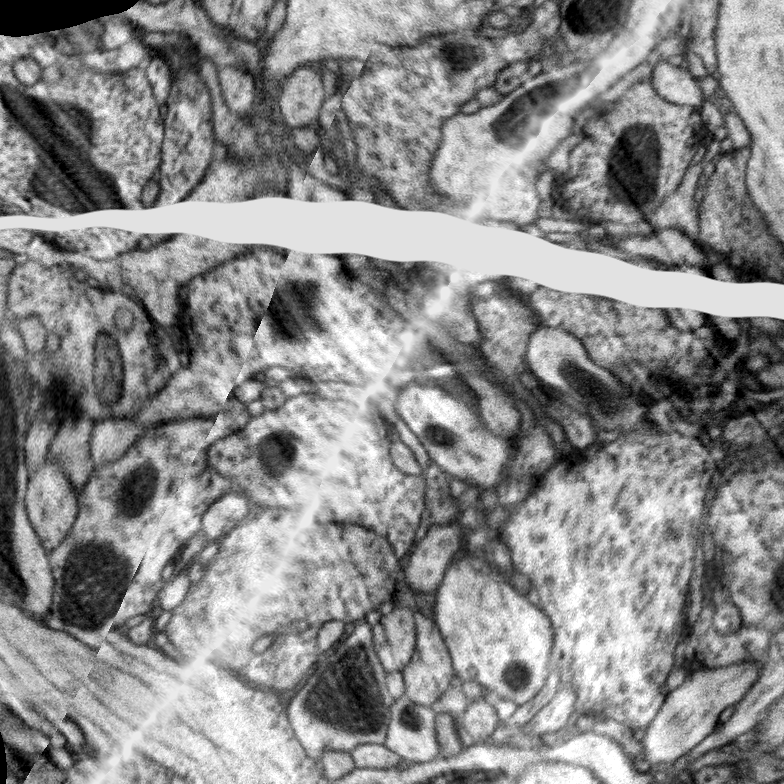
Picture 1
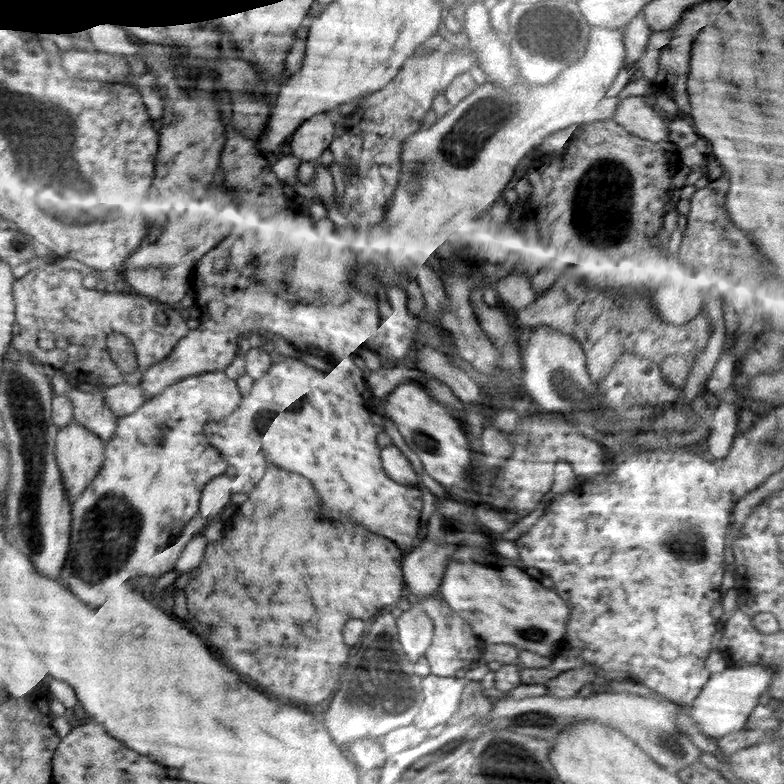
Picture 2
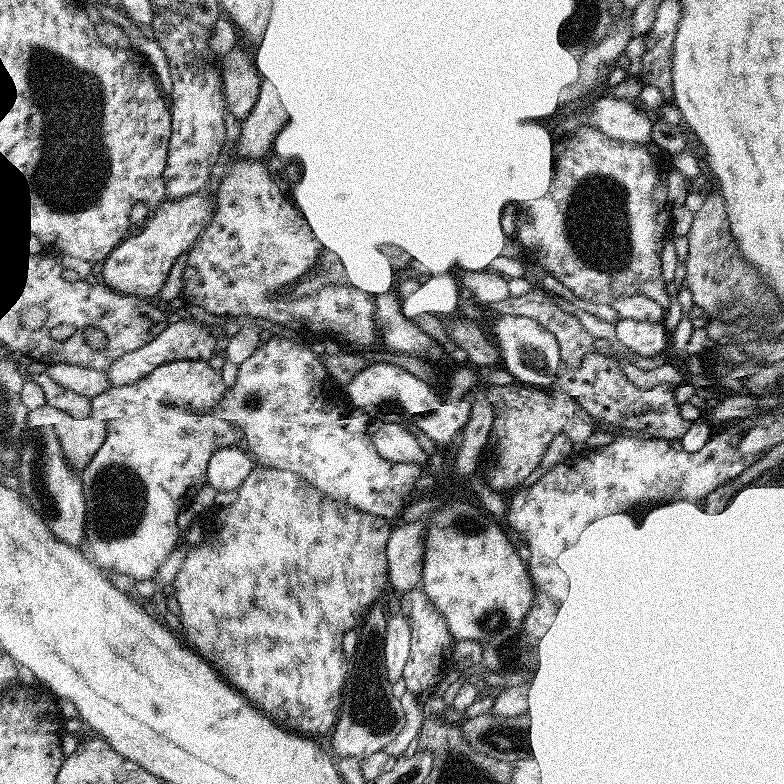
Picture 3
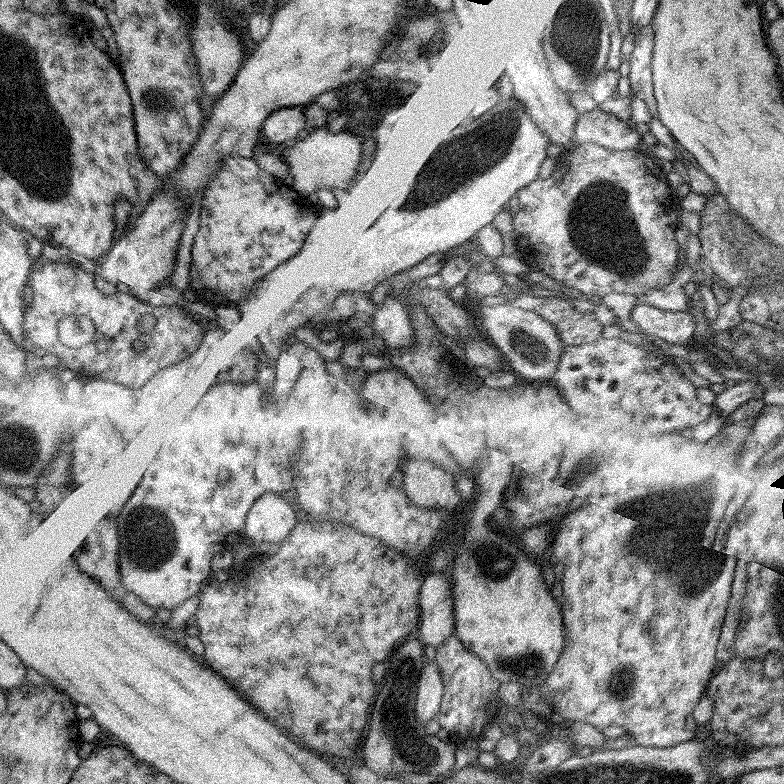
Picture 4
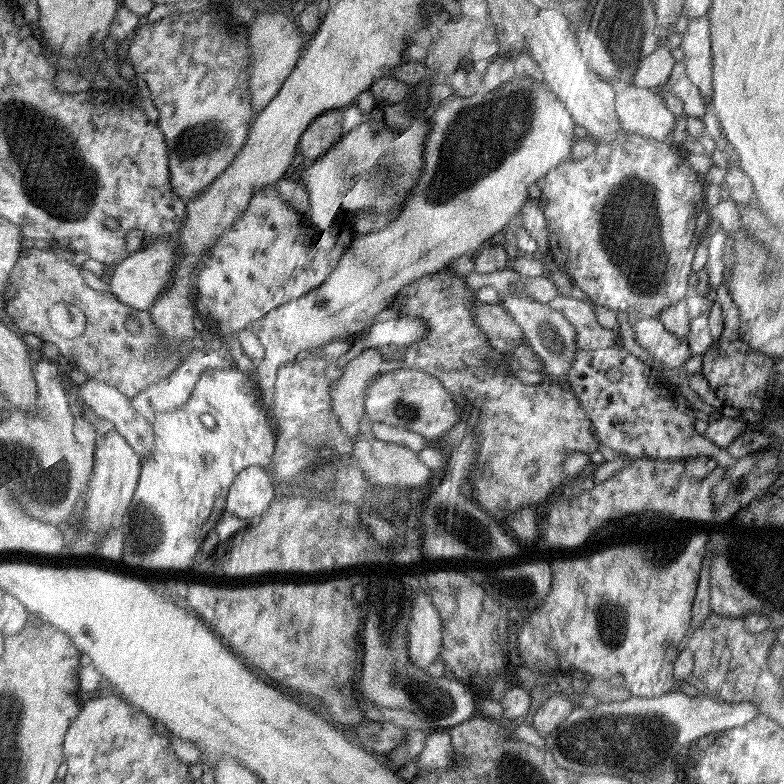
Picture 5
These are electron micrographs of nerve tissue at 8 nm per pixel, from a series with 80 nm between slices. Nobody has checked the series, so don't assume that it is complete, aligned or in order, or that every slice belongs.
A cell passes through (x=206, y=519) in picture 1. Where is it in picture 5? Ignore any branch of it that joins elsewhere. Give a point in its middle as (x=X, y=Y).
(x=253, y=491)

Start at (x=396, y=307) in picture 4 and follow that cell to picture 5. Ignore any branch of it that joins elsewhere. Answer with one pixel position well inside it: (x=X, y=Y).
(x=407, y=331)

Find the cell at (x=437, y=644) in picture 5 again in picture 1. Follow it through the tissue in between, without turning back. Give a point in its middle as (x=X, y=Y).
(x=394, y=638)

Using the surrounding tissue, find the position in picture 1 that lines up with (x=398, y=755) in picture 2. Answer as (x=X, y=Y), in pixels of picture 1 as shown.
(x=366, y=772)

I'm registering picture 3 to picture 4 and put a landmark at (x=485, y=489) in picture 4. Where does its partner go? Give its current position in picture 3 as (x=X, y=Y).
(x=455, y=458)

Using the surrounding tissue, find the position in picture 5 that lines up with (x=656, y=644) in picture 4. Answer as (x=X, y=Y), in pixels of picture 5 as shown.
(x=637, y=593)

